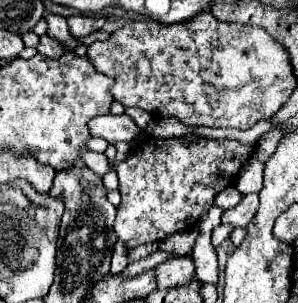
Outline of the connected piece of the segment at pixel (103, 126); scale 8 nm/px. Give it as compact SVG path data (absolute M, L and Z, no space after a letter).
M100 115L90 119L88 123L90 135L92 137L102 137L108 143L118 143L118 141L134 141L136 135L140 133L140 127L128 117L128 115Z

